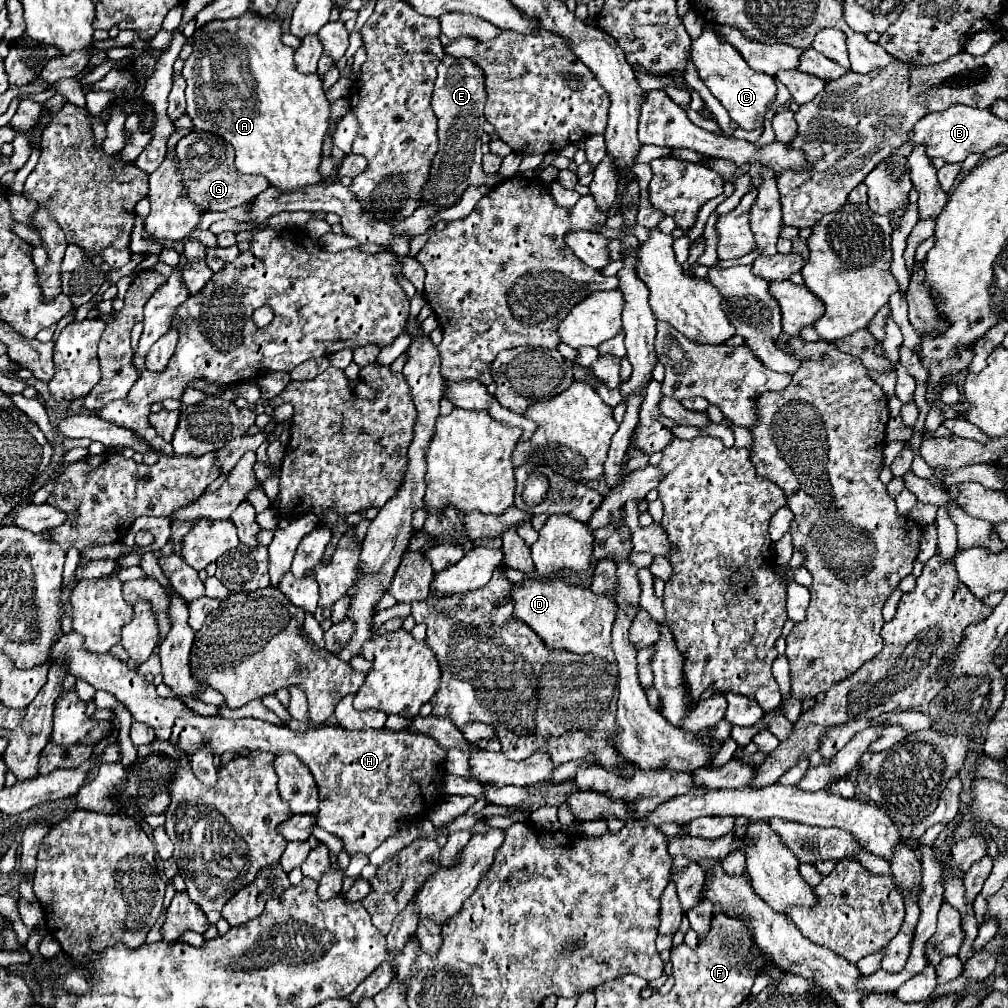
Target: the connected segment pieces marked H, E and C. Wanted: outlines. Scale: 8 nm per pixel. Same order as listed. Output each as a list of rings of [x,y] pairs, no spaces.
[[[69,632],[57,638],[49,650],[49,664],[53,660],[69,660],[69,674],[83,678],[99,690],[107,690],[123,702],[137,722],[155,728],[159,740],[169,740],[177,748],[193,754],[201,746],[211,748],[213,754],[237,750],[263,750],[263,752],[293,752],[315,776],[319,786],[319,812],[317,826],[337,836],[347,854],[371,854],[381,842],[403,826],[425,818],[441,794],[445,784],[445,758],[447,750],[431,736],[421,736],[409,730],[347,730],[339,724],[323,724],[305,732],[295,732],[287,726],[275,726],[255,718],[227,720],[221,716],[201,716],[187,708],[177,698],[161,698],[151,682],[145,682],[125,662],[115,660],[111,654],[93,654],[83,648],[83,636]]]
[[[445,56],[437,68],[439,76],[433,92],[433,112],[439,118],[439,152],[433,158],[433,168],[429,182],[425,184],[421,198],[433,206],[451,206],[461,198],[461,192],[467,186],[493,186],[501,178],[495,174],[485,174],[481,160],[481,134],[483,134],[483,108],[487,100],[485,92],[485,74],[481,68],[473,64],[473,60],[457,60],[453,56]]]
[[[707,28],[697,40],[693,40],[691,56],[699,70],[701,80],[711,90],[711,94],[723,104],[723,108],[729,112],[731,120],[739,128],[751,132],[765,126],[765,116],[769,112],[769,106],[775,102],[775,94],[777,94],[773,76],[753,70],[731,44],[721,42],[721,38]]]

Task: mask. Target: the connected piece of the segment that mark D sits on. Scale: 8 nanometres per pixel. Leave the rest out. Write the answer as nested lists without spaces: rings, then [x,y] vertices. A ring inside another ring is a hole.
[[[527,580],[525,584],[515,584],[513,586],[513,602],[515,610],[513,616],[517,620],[523,620],[537,632],[537,636],[545,642],[547,648],[553,650],[567,650],[573,654],[593,654],[593,656],[603,656],[609,662],[615,662],[615,654],[611,650],[611,628],[617,618],[617,604],[611,596],[597,596],[589,588],[581,586],[569,586],[563,580],[549,580],[549,582],[539,582],[539,580]]]

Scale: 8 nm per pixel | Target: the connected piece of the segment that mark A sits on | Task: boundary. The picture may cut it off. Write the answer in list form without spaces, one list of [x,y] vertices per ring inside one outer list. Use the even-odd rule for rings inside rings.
[[[245,12],[239,18],[233,20],[213,20],[209,22],[205,28],[197,30],[191,38],[193,44],[193,54],[185,60],[183,66],[183,78],[187,82],[187,114],[193,118],[195,128],[197,130],[209,130],[209,132],[217,132],[221,138],[225,138],[233,148],[235,148],[235,166],[241,174],[261,174],[269,180],[271,186],[275,186],[281,192],[293,192],[305,186],[313,186],[317,182],[321,182],[321,144],[323,144],[323,136],[327,134],[329,128],[329,120],[331,120],[331,104],[325,98],[325,92],[321,88],[321,78],[317,74],[301,74],[295,68],[293,62],[293,48],[281,44],[281,20],[275,18],[263,18],[263,16],[253,16],[253,12]]]

